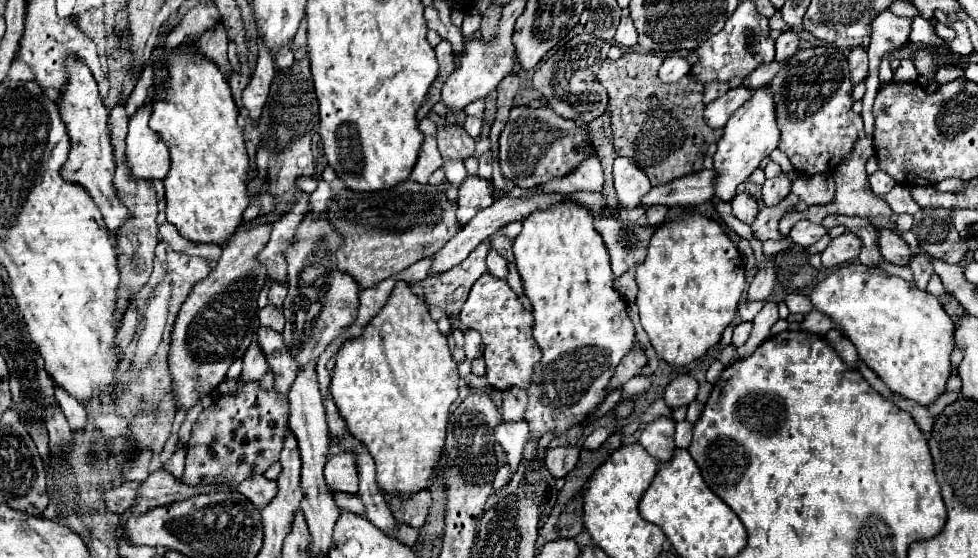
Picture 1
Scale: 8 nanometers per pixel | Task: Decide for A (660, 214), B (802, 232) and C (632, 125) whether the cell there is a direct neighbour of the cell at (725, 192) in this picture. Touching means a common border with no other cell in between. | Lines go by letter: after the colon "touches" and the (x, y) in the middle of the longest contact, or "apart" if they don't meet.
A: apart
B: apart
C: touches (720, 136)

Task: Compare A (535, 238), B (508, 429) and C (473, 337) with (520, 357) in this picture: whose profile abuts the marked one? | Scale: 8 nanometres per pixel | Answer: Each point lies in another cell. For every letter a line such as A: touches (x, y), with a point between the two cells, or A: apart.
A: touches (538, 349)
B: apart
C: touches (477, 332)

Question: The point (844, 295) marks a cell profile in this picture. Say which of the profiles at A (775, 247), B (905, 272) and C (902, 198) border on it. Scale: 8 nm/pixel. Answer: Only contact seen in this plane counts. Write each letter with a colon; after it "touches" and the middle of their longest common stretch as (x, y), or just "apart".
A: apart
B: touches (894, 275)
C: apart

